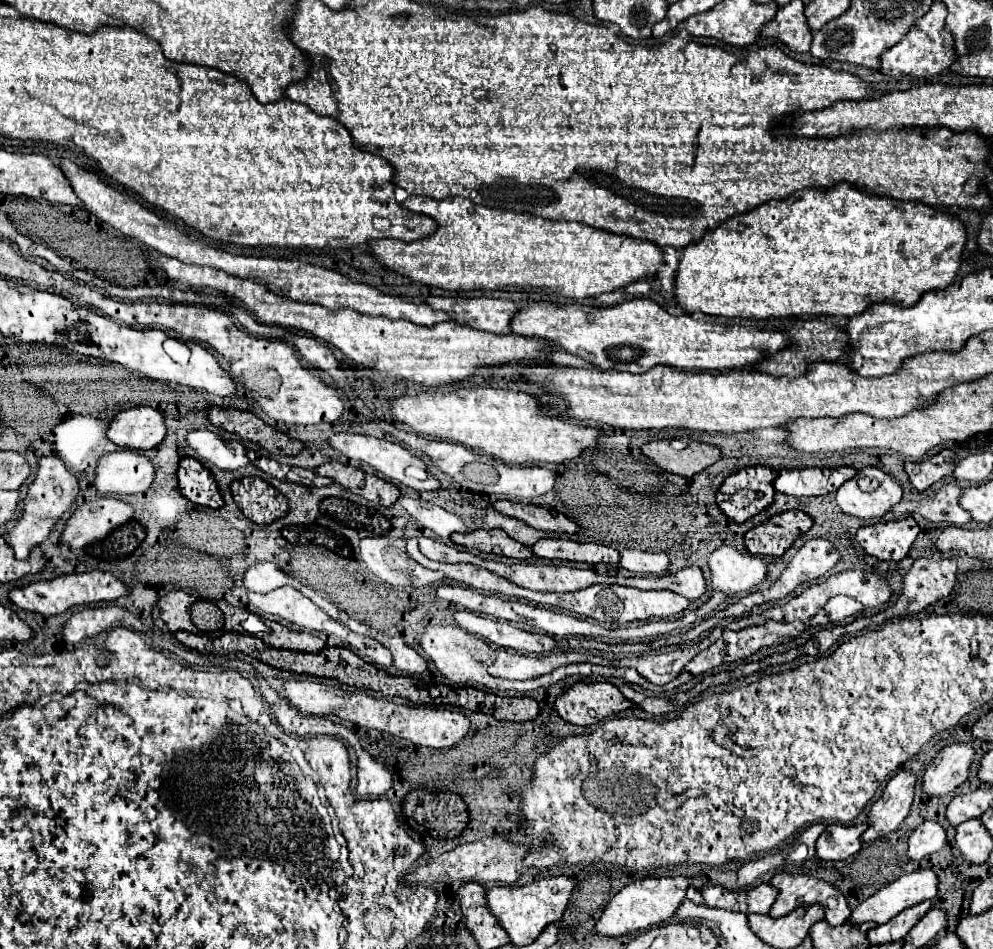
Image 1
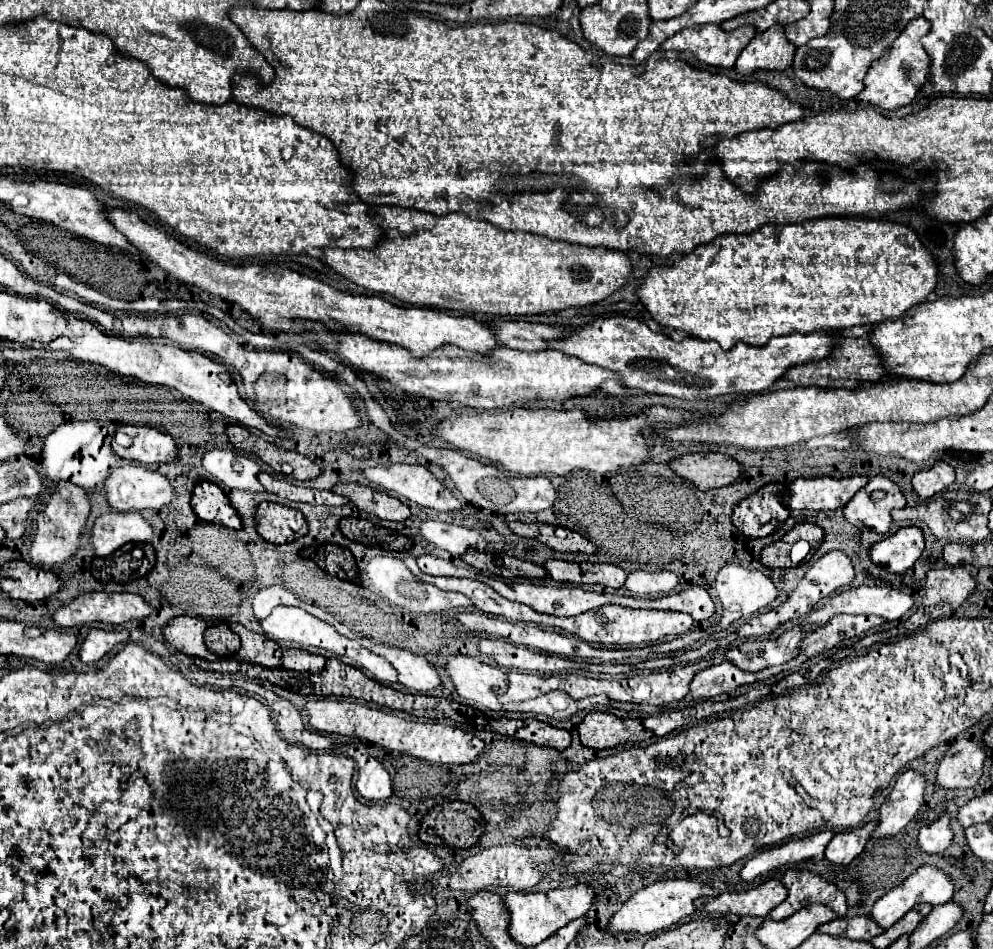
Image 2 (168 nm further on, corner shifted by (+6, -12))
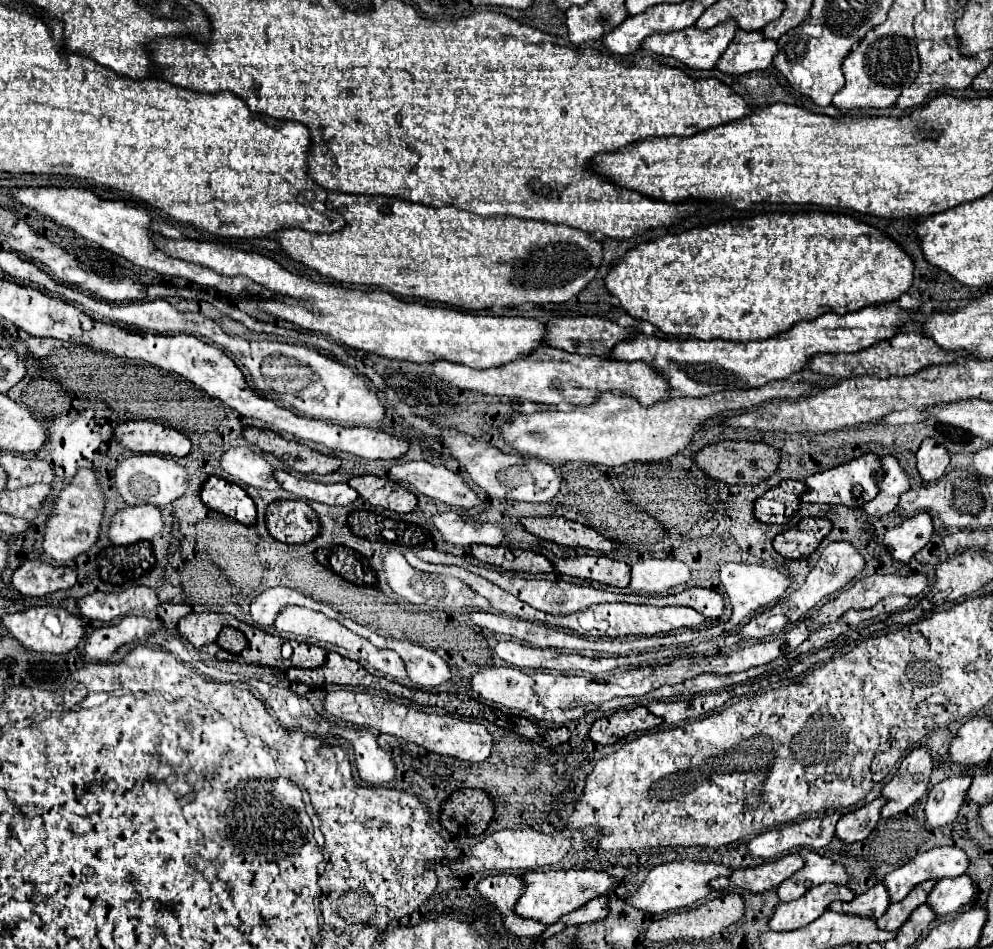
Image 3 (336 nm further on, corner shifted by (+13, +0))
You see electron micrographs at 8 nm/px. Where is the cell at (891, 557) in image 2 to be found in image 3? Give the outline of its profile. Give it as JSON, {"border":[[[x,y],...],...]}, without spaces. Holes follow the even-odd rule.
{"border":[[[917,513],[915,517],[889,529],[883,537],[883,543],[891,551],[893,559],[909,563],[909,559],[927,545],[931,533],[933,533],[933,523],[929,513]]]}

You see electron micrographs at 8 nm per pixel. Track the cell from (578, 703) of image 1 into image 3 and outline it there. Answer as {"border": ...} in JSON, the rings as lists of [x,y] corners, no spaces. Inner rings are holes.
{"border":[[[635,707],[629,711],[615,711],[609,717],[601,717],[591,725],[589,737],[593,743],[599,745],[613,745],[615,741],[623,739],[625,735],[637,731],[649,731],[661,725],[661,717],[651,715],[645,707]]]}

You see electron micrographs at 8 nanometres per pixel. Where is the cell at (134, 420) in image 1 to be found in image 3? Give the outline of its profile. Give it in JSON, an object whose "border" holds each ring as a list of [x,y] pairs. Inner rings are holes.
{"border":[[[127,421],[115,425],[113,437],[119,441],[119,445],[137,453],[185,457],[191,451],[191,441],[183,433],[153,421]]]}

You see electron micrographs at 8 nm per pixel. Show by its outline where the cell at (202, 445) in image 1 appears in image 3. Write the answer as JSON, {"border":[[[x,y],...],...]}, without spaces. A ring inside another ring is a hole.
{"border":[[[247,445],[229,447],[221,455],[221,469],[229,473],[233,479],[243,481],[245,485],[269,491],[279,489],[279,483],[273,477],[273,467]]]}

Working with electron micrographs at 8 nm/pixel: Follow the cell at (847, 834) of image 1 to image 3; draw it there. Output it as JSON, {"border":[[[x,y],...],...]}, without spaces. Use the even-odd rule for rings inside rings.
{"border":[[[879,797],[853,813],[845,813],[837,821],[835,837],[841,839],[843,843],[855,843],[855,841],[865,839],[873,831],[875,823],[879,821],[879,811],[883,805],[885,805],[885,799]]]}

